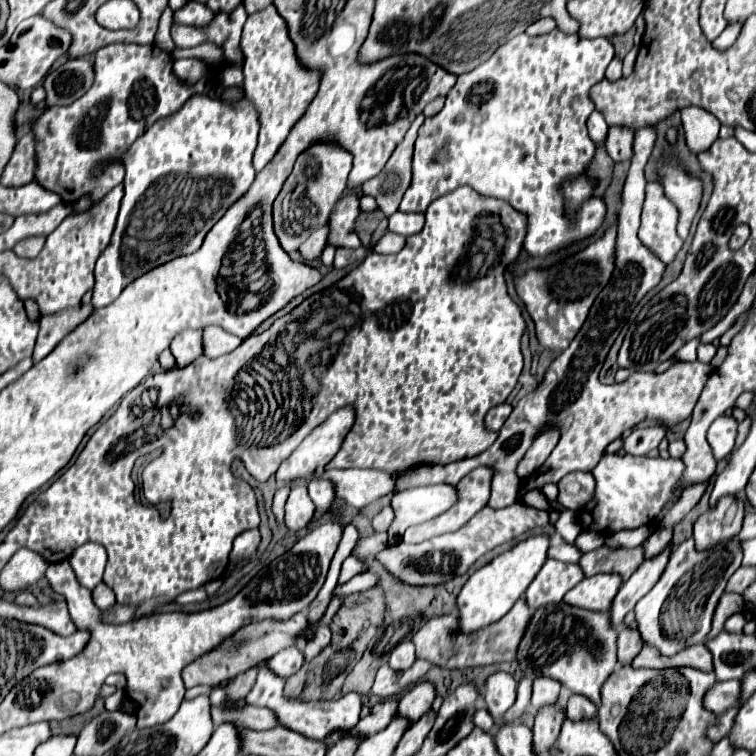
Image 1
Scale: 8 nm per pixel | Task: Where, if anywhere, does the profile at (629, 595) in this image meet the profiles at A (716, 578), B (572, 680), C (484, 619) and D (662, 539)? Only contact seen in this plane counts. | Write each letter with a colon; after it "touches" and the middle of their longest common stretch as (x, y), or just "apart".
A: touches (657, 580)
B: touches (611, 621)
C: apart
D: touches (658, 553)

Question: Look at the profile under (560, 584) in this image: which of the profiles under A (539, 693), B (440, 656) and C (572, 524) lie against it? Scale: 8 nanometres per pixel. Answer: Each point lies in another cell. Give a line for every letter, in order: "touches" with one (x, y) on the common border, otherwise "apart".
A: apart
B: touches (527, 603)
C: apart

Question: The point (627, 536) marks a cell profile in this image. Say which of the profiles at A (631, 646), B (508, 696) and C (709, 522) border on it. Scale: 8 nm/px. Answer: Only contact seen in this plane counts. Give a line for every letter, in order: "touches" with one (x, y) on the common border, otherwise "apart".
A: apart
B: apart
C: apart

